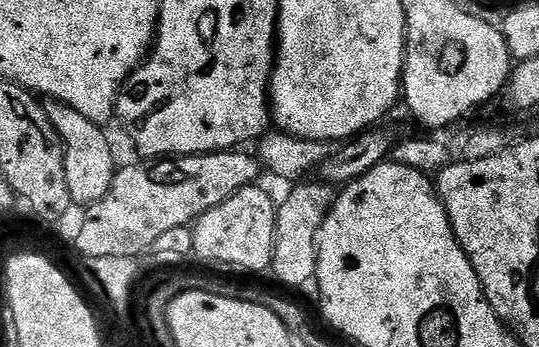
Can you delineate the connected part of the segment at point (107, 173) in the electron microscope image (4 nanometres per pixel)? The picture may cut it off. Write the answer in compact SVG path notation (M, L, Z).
M45 99L43 106L46 118L50 118L64 145L66 186L70 186L73 205L87 206L98 202L98 198L106 198L116 177L118 163L116 164L116 156L112 153L112 144L104 133L105 129L99 124L90 122L90 118L78 114L78 110L66 106L61 100Z

